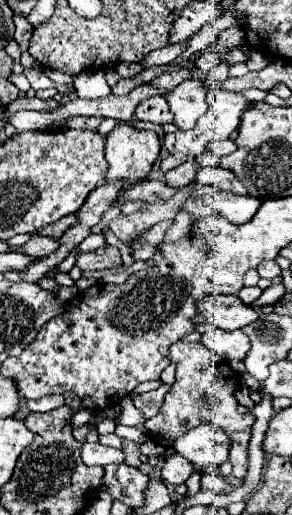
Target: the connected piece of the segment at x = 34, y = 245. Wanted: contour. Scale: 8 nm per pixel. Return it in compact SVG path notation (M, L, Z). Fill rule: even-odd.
M32 235L30 241L24 245L22 253L34 255L34 257L46 257L54 253L60 247L60 237L42 237L42 235Z

